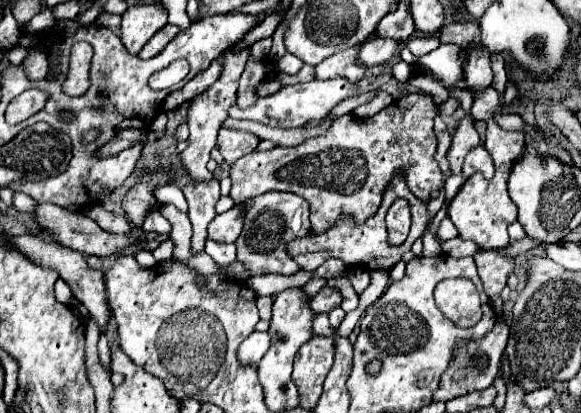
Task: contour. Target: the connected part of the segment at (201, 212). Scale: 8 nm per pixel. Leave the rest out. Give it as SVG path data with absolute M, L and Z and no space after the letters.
M218 179L202 181L202 183L188 183L184 189L184 197L190 205L190 221L194 227L192 235L192 253L204 251L206 229L208 223L214 219L214 205L220 199L220 185Z

